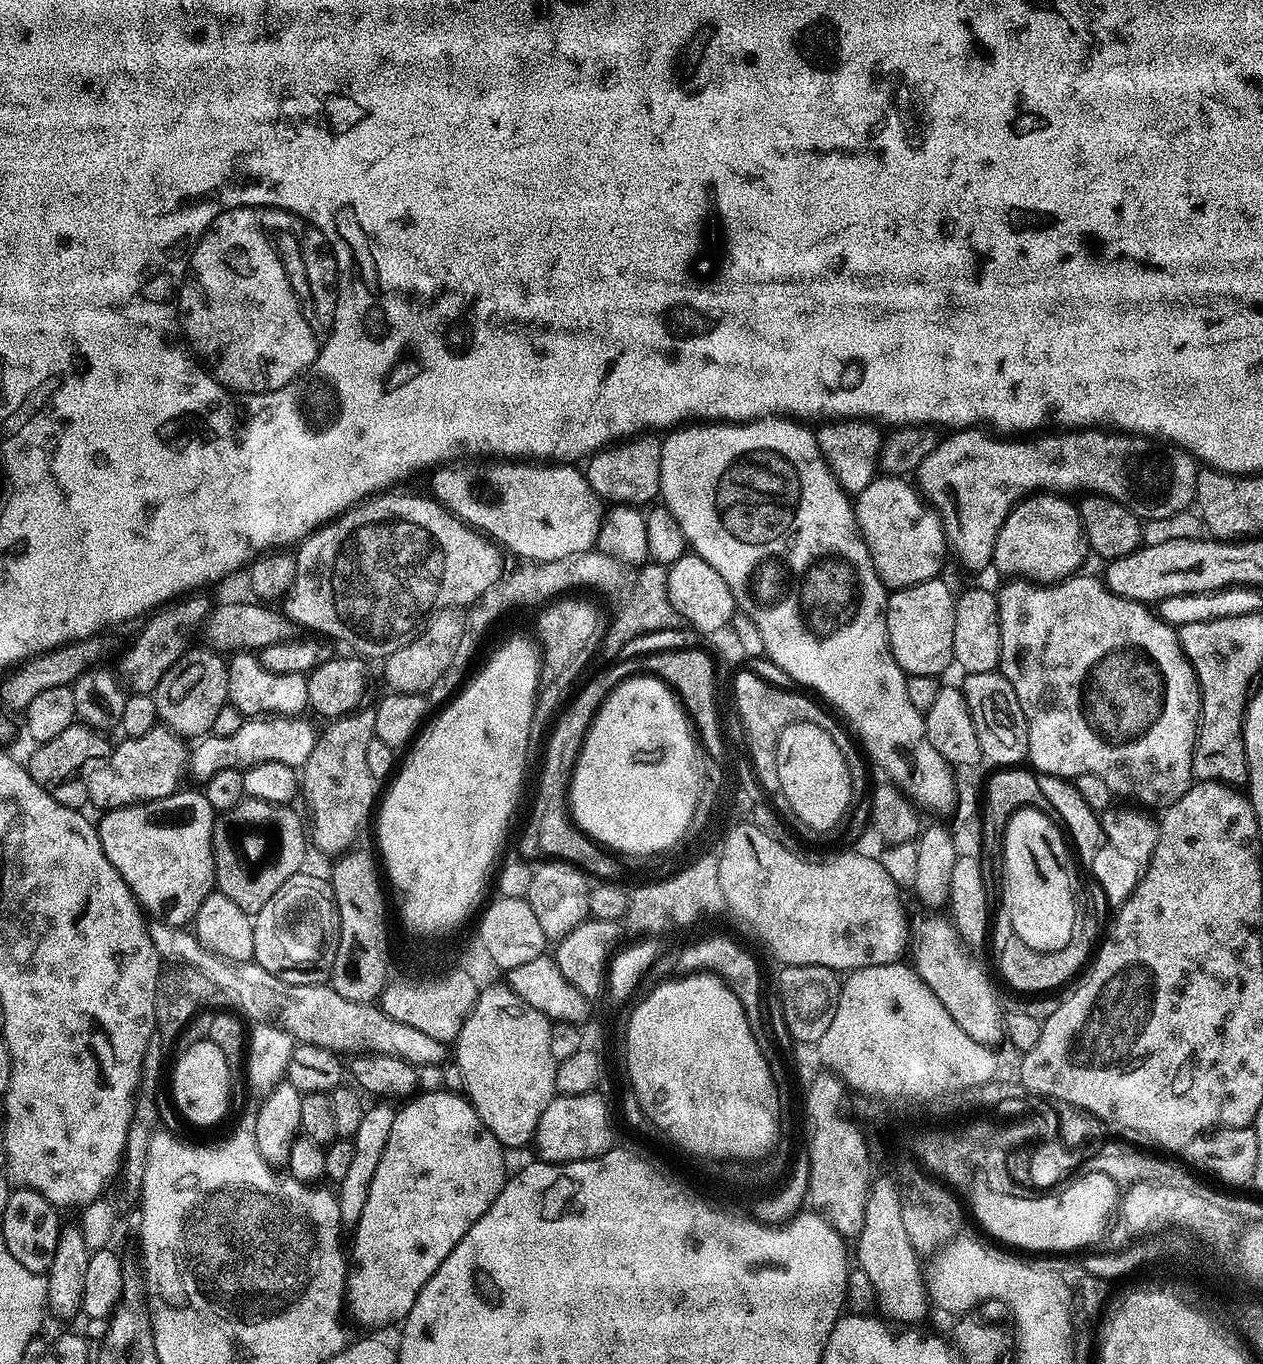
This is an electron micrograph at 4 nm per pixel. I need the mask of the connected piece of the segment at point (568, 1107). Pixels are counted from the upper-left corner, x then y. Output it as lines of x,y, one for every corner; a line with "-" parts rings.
599,1091
573,1096
555,1095
538,1118
534,1149
541,1161
565,1164
575,1160
589,1160
606,1154
614,1147
612,1140
612,1112

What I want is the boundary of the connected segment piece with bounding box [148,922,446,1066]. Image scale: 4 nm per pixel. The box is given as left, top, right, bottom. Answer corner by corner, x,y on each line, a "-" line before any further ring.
156,922
149,927
148,933
161,961
189,965
204,976
213,989
220,991
221,988
226,995
233,996
240,1003
239,1011
249,1021
252,1019
252,1022
279,1024
301,1044
322,1046
337,1054
352,1052
351,1054
397,1056
406,1063
417,1066
440,1066
445,1063
445,1041
430,1038
430,1034
422,1034
422,1030
414,1030
414,1026
406,1026
406,1022
396,1022
375,1003
363,1004
342,998
328,982
291,984
270,974
270,970
262,970
262,966
255,962
235,964
224,960
206,950
191,931
175,924

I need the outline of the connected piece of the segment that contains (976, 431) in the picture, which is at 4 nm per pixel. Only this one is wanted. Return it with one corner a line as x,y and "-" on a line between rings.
979,427
953,431
949,440
941,439
936,448
930,450
926,458
922,458
914,473
921,497
927,501
944,527
944,539
951,555
953,552
960,559
961,566
972,572
980,572
991,565
994,542
1006,518
1019,501
1033,494
1080,492
1079,494
1105,496
1108,500
1125,504
1144,522
1168,520
1171,516
1178,515
1187,504
1193,503
1196,495
1197,461
1185,459
1184,488
1172,488
1172,460
1167,452
1169,449
1142,436
1109,434
1104,430
1056,430
1035,438
997,438
995,435
987,436
984,432
987,431

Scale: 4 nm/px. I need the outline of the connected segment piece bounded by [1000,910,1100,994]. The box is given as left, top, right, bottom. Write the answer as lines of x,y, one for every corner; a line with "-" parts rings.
1077,911
1076,917
1074,918
1074,930
1072,931
1072,937
1070,938
1070,942
1066,942
1066,946
1062,946
1062,950
1054,950
1053,952
1039,952
1038,950
1034,950
1026,946
1026,942
1022,942
1022,938
1018,938
1014,935
1009,935
1007,937
1008,941
1005,942
1004,945
1000,948
1000,976
1002,979
1005,980
1006,983
1009,984
1010,987
1013,988
1016,992
1026,992
1024,994
1052,994
1055,993
1058,989
1063,986
1063,984
1071,985
1073,981
1077,979
1085,971
1086,965
1089,963
1090,957
1093,955
1094,952
1094,945
1097,943
1098,935
1096,936
1096,931
1099,930
1100,924
1096,921
1095,911

